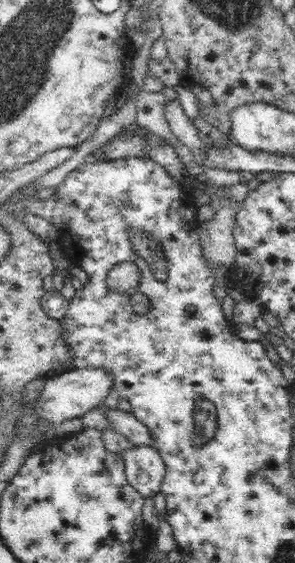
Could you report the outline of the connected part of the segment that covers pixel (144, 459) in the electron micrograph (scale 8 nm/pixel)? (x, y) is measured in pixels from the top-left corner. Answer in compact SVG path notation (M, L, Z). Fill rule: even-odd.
M132 445L124 458L128 482L145 499L161 492L166 469L158 450L150 445Z

